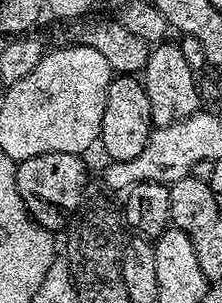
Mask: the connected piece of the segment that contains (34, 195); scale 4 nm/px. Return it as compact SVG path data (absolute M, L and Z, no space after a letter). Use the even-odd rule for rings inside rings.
M46 152L17 164L16 189L24 201L26 213L51 233L61 232L65 228L68 222L66 214L77 211L88 190L86 167L82 160L81 154Z

